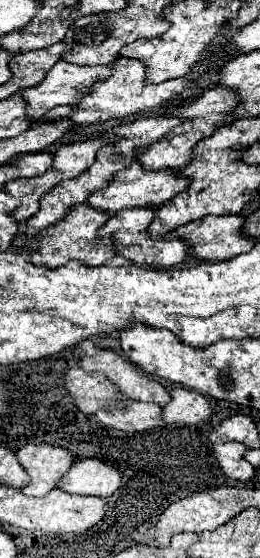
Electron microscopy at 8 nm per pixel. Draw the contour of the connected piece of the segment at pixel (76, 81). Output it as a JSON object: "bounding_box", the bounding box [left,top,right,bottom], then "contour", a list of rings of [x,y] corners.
{"bounding_box":[18,61,112,121],"contour":[[[60,61],[56,63],[48,75],[42,79],[42,83],[38,83],[38,87],[28,87],[24,91],[20,91],[18,95],[26,101],[28,105],[28,119],[36,121],[40,119],[44,113],[48,113],[52,107],[56,105],[76,105],[86,93],[88,93],[88,87],[96,81],[102,81],[106,79],[108,75],[112,73],[112,67],[110,65],[96,65],[96,67],[80,67],[80,65],[70,65],[66,61]]]}

